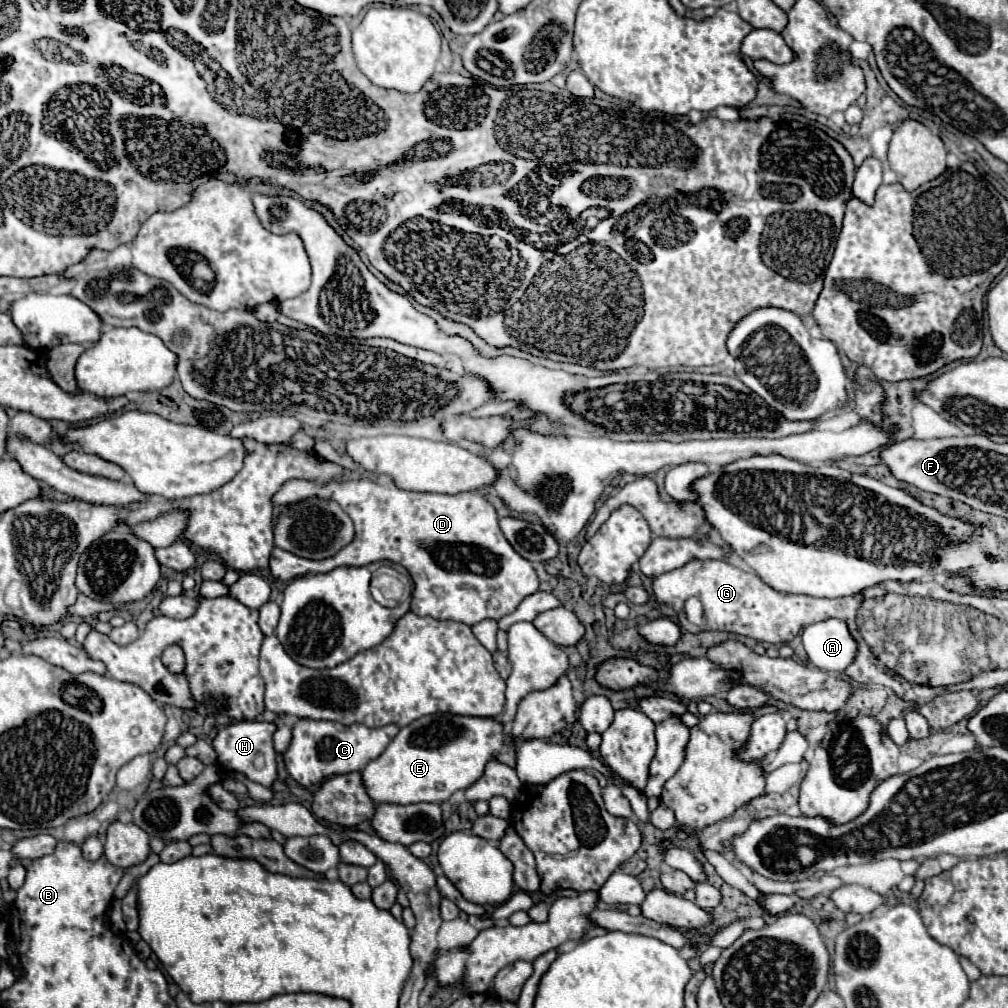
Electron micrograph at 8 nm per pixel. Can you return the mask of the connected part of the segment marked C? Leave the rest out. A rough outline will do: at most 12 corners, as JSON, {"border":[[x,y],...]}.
{"border":[[298,719],[284,765],[304,787],[362,771],[398,733]]}

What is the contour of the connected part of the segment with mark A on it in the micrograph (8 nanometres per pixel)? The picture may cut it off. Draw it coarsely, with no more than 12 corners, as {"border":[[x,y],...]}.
{"border":[[842,619],[808,625],[810,663],[844,673],[858,643]]}

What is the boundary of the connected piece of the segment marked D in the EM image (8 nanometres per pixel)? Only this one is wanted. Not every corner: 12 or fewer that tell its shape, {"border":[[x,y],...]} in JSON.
{"border":[[292,479],[272,505],[334,499],[356,537],[280,581],[384,559],[412,613],[498,621],[538,591],[480,493]]}

